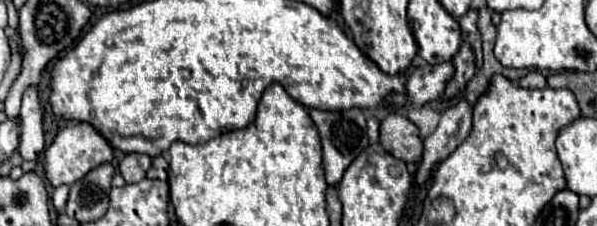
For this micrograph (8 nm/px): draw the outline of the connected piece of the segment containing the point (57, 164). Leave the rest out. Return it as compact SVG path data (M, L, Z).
M78 122L72 126L66 126L58 132L58 136L54 138L54 142L50 144L50 148L44 152L44 168L46 168L46 178L50 180L52 186L60 186L60 184L74 184L76 180L84 178L84 174L88 174L92 168L112 162L114 160L114 148L110 146L110 142L88 122Z

